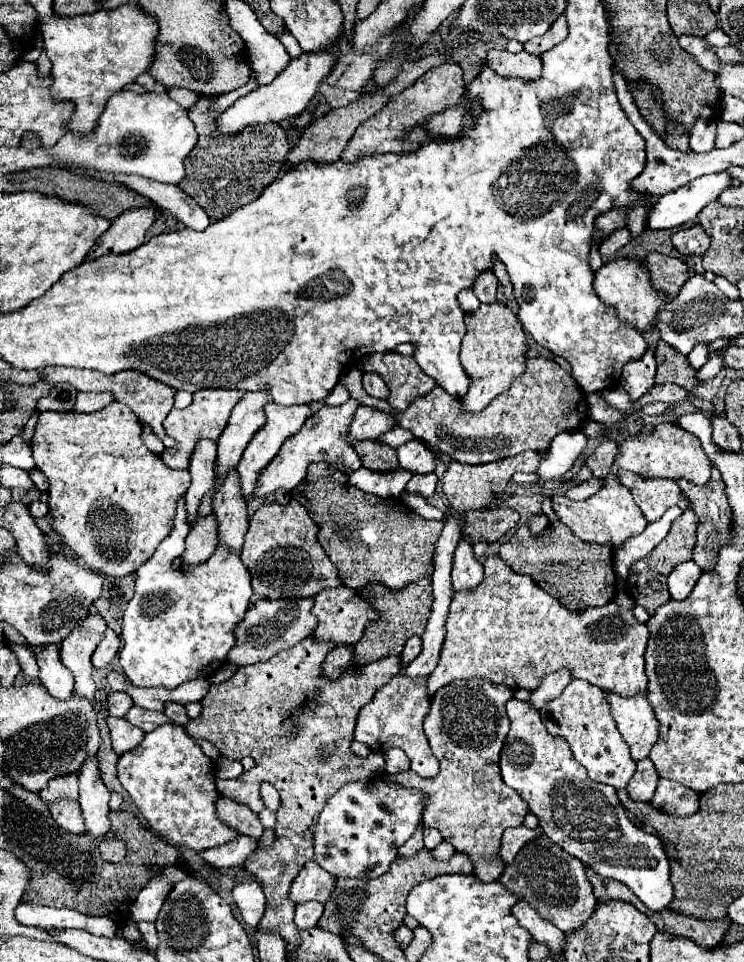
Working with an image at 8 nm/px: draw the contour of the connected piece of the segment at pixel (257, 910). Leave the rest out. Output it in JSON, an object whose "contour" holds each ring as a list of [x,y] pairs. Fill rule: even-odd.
{"contour":[[[256,881],[240,883],[234,887],[232,895],[234,895],[234,903],[238,905],[238,909],[242,913],[242,919],[250,927],[256,927],[266,911],[266,897],[264,897],[262,885]]]}

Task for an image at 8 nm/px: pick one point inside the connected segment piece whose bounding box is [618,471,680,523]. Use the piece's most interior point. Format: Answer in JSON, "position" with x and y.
{"position":[654,497]}

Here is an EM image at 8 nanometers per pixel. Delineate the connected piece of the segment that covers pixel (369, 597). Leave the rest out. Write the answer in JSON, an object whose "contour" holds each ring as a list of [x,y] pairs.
{"contour":[[[430,579],[412,581],[402,589],[390,589],[382,583],[368,583],[358,589],[358,595],[362,597],[362,601],[372,605],[372,609],[378,613],[378,619],[366,625],[360,641],[352,645],[352,657],[356,665],[368,665],[388,655],[400,655],[404,649],[404,643],[412,635],[420,637],[424,633],[426,623],[432,613],[432,601],[434,601]]]}

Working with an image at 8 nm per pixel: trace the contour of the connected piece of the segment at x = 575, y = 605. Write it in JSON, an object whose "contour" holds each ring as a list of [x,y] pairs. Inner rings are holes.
{"contour":[[[550,523],[540,537],[532,537],[528,527],[522,525],[514,537],[500,547],[498,555],[512,567],[514,573],[532,577],[534,583],[538,583],[568,611],[602,607],[616,595],[612,547],[576,539],[576,535],[564,523]]]}

